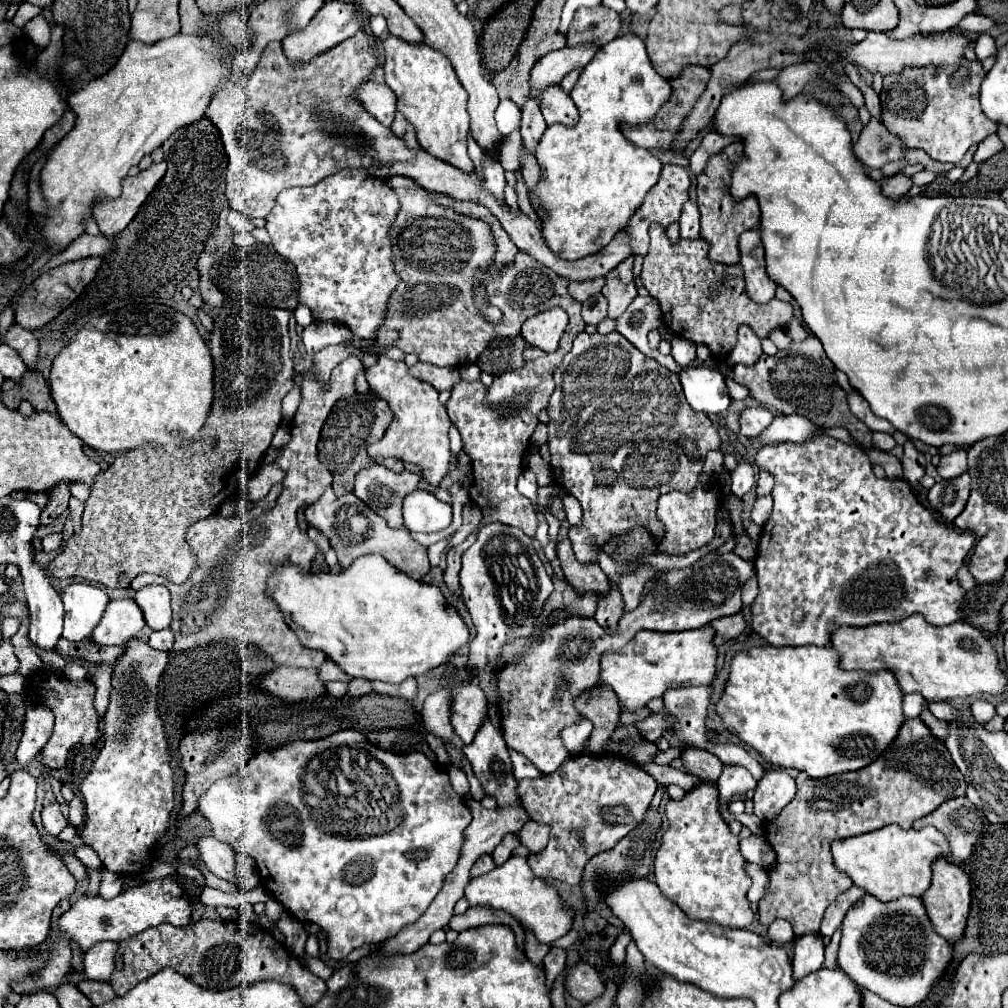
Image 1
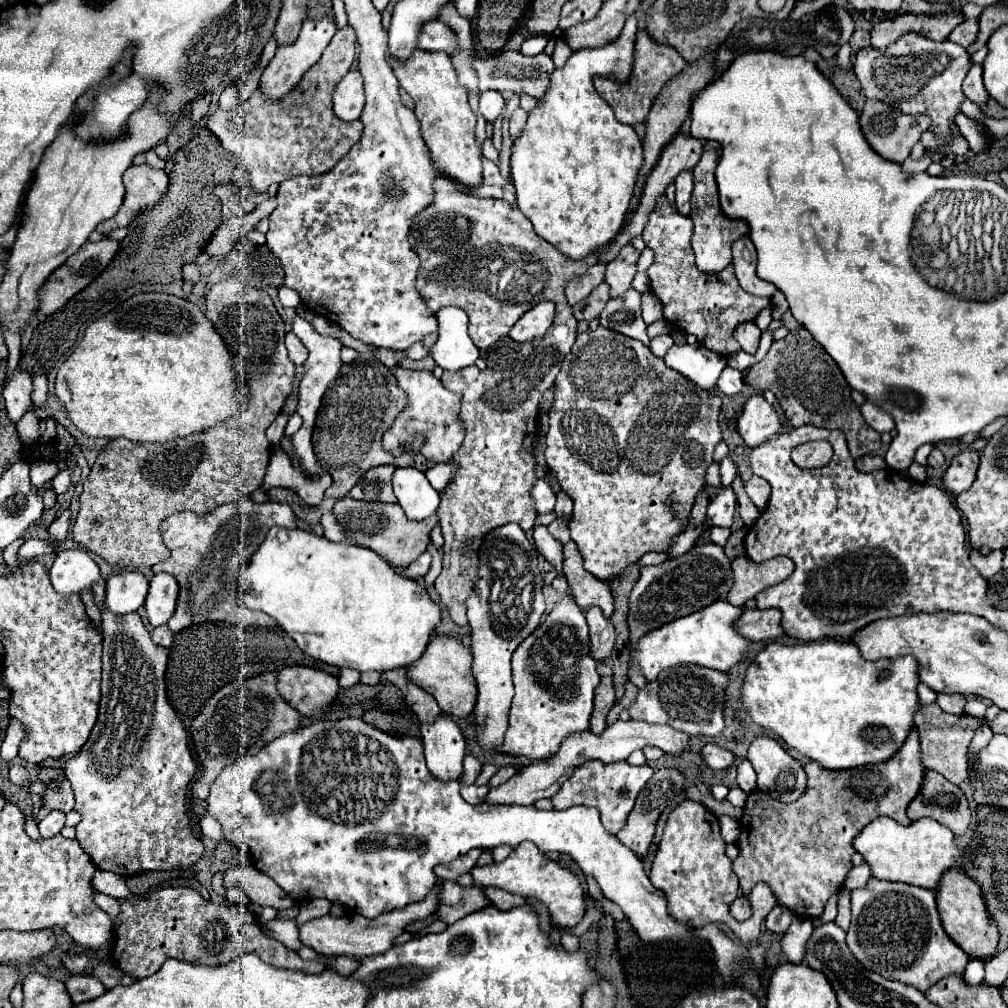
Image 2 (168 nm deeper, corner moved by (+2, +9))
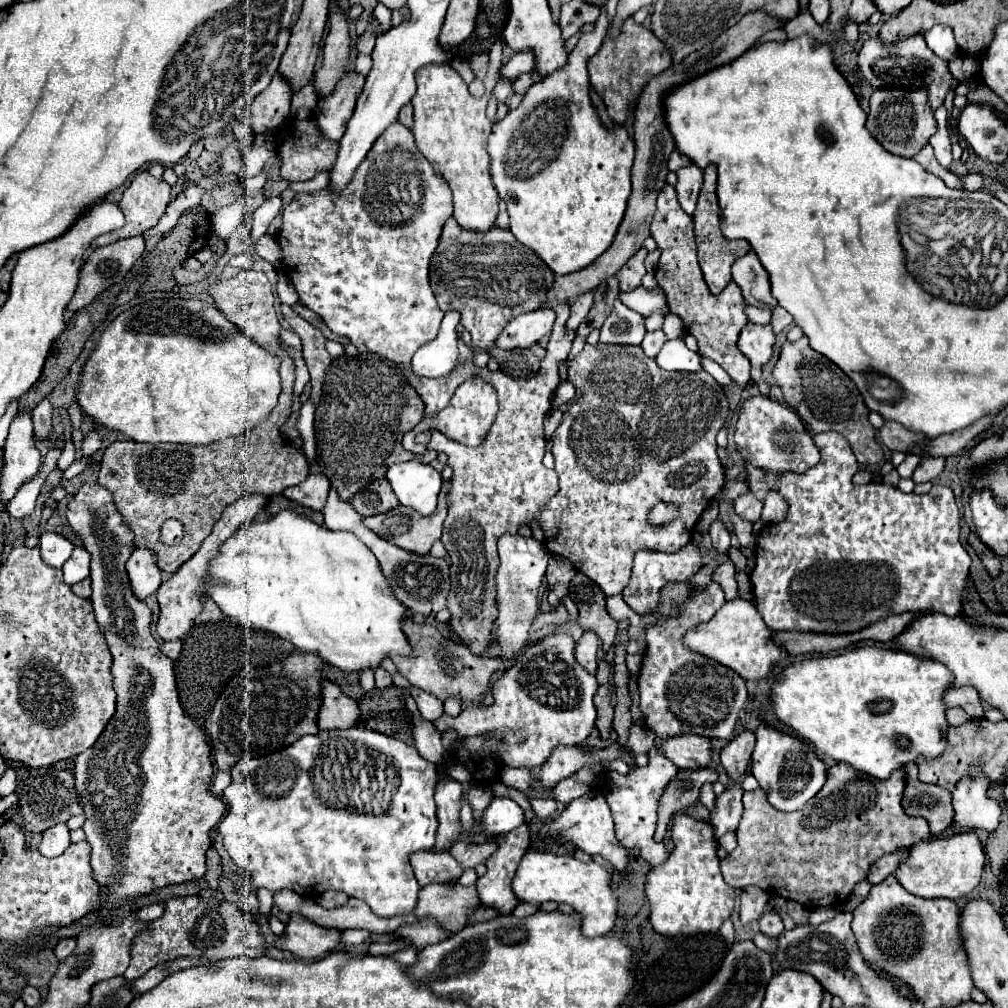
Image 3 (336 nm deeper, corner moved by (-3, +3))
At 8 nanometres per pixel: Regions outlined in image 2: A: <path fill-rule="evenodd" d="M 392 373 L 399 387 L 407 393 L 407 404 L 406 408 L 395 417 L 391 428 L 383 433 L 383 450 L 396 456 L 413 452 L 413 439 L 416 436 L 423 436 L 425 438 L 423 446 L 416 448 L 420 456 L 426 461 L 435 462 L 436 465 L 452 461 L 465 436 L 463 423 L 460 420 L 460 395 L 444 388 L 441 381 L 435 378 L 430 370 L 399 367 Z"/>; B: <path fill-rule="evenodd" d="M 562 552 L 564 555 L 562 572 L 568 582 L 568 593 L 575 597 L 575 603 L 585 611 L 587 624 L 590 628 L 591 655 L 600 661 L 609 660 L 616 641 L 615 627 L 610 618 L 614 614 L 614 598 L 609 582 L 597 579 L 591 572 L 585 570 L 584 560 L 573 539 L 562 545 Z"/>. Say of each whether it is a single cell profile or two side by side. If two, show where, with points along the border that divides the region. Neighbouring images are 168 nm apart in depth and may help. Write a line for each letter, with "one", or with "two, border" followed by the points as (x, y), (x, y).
A: one
B: two, border (585, 611), (589, 607), (596, 605), (609, 617)

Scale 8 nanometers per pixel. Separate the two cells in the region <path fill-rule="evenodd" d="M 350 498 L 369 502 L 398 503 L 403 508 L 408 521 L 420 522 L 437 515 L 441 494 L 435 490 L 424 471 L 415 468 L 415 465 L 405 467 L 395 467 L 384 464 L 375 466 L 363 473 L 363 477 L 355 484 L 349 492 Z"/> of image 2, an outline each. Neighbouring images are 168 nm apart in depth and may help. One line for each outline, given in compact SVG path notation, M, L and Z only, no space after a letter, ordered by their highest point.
M384 464L367 470L349 492L349 497L361 501L396 503L393 490L395 469L393 465Z
M415 465L405 467L397 467L393 474L393 490L397 498L396 503L403 508L408 521L420 522L430 518L430 516L437 515L441 494L435 490L424 471L415 468Z

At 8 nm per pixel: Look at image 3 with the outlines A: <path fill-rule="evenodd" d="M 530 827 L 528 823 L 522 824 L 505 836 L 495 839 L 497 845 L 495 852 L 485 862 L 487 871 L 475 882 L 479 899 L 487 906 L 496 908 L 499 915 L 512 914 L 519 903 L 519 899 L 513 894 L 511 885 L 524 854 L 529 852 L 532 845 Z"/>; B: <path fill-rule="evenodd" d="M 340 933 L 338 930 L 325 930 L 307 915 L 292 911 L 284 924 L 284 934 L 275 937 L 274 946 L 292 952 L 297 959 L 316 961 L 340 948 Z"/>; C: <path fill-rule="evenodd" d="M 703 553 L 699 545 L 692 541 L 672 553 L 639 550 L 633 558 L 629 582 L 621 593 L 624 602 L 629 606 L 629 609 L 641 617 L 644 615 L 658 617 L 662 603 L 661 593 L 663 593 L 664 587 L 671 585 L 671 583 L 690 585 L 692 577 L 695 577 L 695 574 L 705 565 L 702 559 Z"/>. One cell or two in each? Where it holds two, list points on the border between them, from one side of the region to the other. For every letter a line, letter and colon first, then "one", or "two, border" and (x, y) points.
A: one
B: one
C: one

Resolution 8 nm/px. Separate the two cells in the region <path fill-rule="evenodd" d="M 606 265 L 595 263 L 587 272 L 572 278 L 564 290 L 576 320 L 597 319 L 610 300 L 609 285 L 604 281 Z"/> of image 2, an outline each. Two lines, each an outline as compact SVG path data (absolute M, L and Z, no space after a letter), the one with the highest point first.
M595 263L594 266L590 266L583 275L572 278L572 280L566 284L564 290L569 305L575 307L575 304L587 298L593 289L604 282L605 272L606 265Z
M604 281L593 289L587 298L575 304L575 307L572 307L572 311L576 320L590 321L594 318L597 319L610 300L609 290L609 285Z

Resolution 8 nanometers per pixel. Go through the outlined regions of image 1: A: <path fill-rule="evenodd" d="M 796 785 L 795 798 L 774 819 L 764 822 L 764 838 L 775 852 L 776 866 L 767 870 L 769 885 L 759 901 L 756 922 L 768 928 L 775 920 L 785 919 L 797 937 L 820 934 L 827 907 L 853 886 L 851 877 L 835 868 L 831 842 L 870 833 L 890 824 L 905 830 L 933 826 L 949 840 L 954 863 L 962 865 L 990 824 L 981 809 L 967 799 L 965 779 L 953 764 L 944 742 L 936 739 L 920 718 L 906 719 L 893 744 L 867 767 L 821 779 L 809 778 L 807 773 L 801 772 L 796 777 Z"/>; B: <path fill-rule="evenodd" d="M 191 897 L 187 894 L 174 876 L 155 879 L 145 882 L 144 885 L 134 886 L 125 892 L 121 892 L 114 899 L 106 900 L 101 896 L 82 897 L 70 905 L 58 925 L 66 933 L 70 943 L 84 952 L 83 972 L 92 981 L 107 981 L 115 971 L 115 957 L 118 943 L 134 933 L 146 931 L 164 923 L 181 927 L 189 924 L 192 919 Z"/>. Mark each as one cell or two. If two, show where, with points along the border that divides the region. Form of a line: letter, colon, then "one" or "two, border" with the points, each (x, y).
A: two, border (965, 796), (955, 796), (944, 800), (931, 812), (918, 818), (912, 824), (912, 828)
B: two, border (117, 943), (114, 940), (99, 941), (83, 951)

